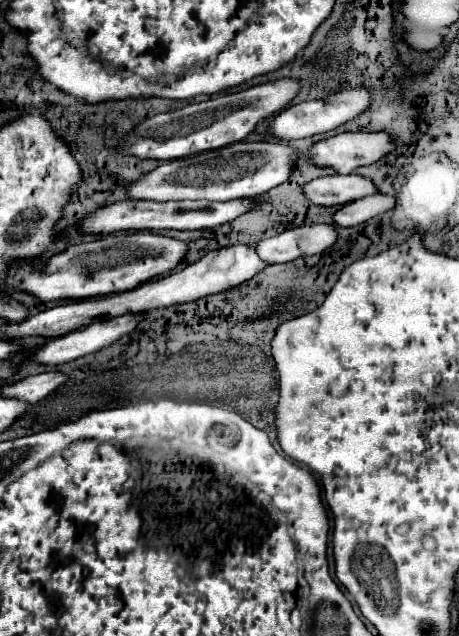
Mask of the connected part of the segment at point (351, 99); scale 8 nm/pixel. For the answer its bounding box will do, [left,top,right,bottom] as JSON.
[266,88,370,142]

